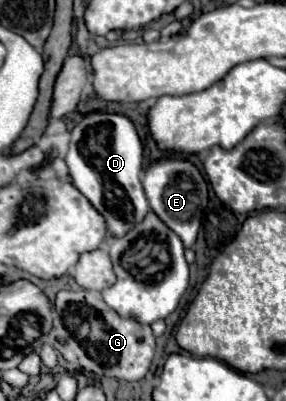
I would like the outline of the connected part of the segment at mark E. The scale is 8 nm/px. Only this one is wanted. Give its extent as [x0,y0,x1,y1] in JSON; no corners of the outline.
[143,156,209,248]

